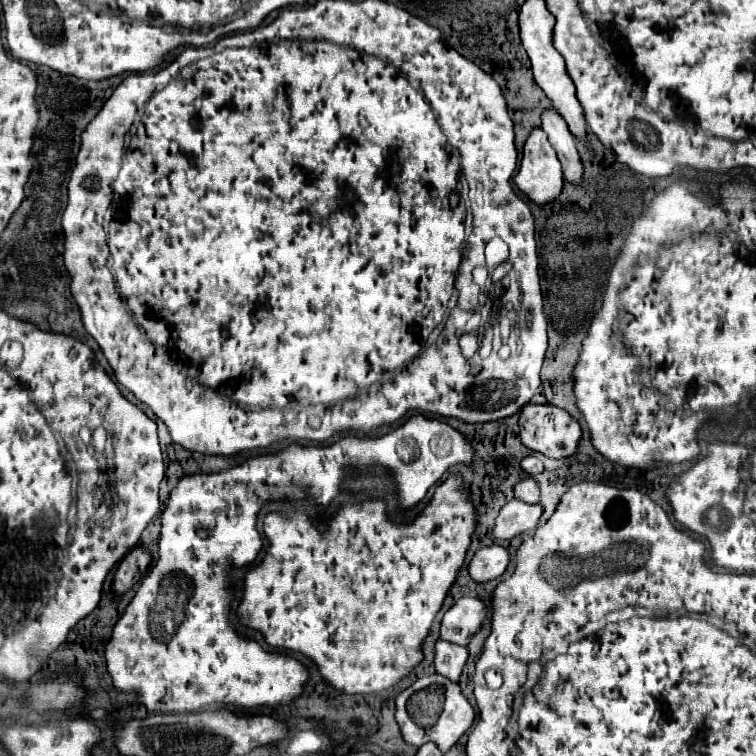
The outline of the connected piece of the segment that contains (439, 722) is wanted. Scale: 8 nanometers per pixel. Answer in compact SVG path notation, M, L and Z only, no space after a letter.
M432 674L418 678L412 686L398 694L396 720L400 724L402 738L408 744L420 748L426 742L434 742L442 752L448 752L456 744L456 740L472 726L474 708L464 696L460 684L448 682L448 678L442 678L440 674Z

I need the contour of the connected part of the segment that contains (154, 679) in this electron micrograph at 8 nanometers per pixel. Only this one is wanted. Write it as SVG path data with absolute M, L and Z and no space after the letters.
M414 414L402 426L378 438L346 436L328 446L290 444L278 452L254 456L230 470L184 476L170 492L170 502L162 512L158 560L144 576L136 596L126 606L124 614L114 626L110 642L106 644L108 672L112 682L124 692L140 694L140 702L148 708L148 712L196 712L218 702L240 708L292 702L308 680L306 668L294 658L276 652L270 654L254 642L238 636L228 622L232 598L232 590L228 588L228 570L254 562L256 554L260 552L262 538L256 532L256 514L260 506L282 496L302 498L306 496L308 488L310 496L314 496L318 504L328 506L338 494L338 484L344 478L346 466L352 464L362 468L366 464L382 464L388 466L396 478L400 508L412 508L426 496L430 486L434 486L446 474L450 466L470 466L472 458L474 450L458 430L440 420Z

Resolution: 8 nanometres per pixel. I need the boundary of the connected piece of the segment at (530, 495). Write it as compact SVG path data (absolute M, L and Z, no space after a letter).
M524 478L516 484L514 488L514 496L526 504L536 504L540 500L540 488L538 482L532 478Z

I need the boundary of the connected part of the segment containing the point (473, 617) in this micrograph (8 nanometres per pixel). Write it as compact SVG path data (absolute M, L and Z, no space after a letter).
M460 598L442 618L440 638L458 646L468 646L470 638L486 620L486 606L478 598Z

